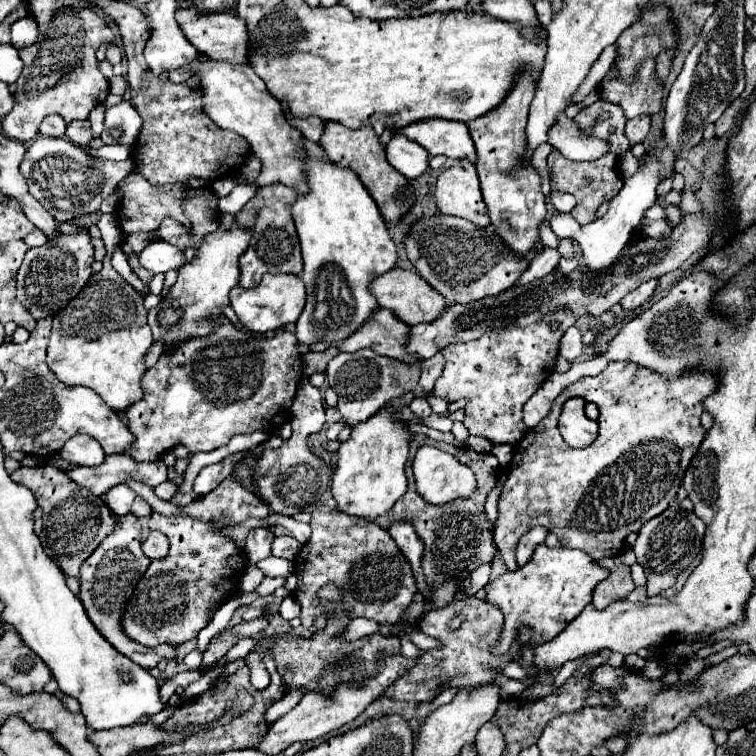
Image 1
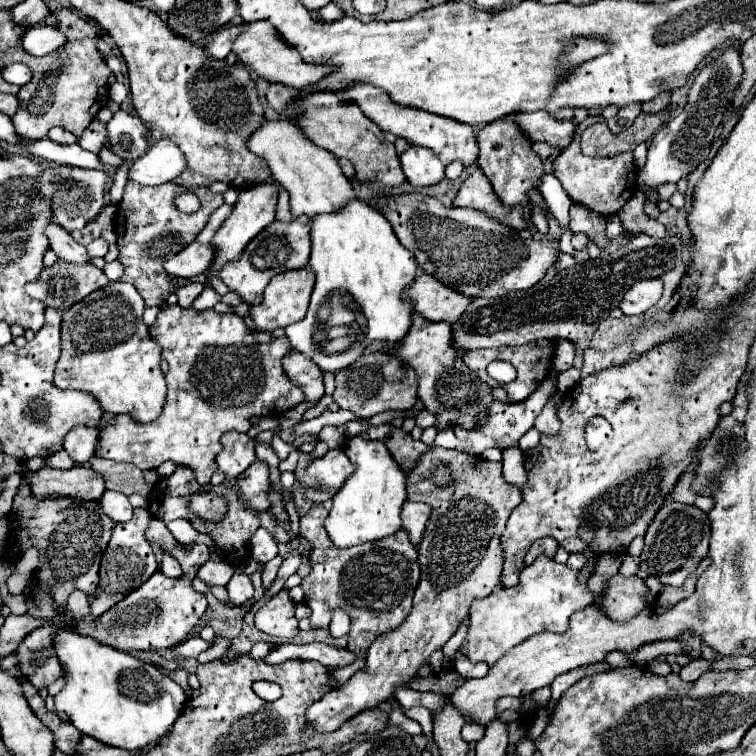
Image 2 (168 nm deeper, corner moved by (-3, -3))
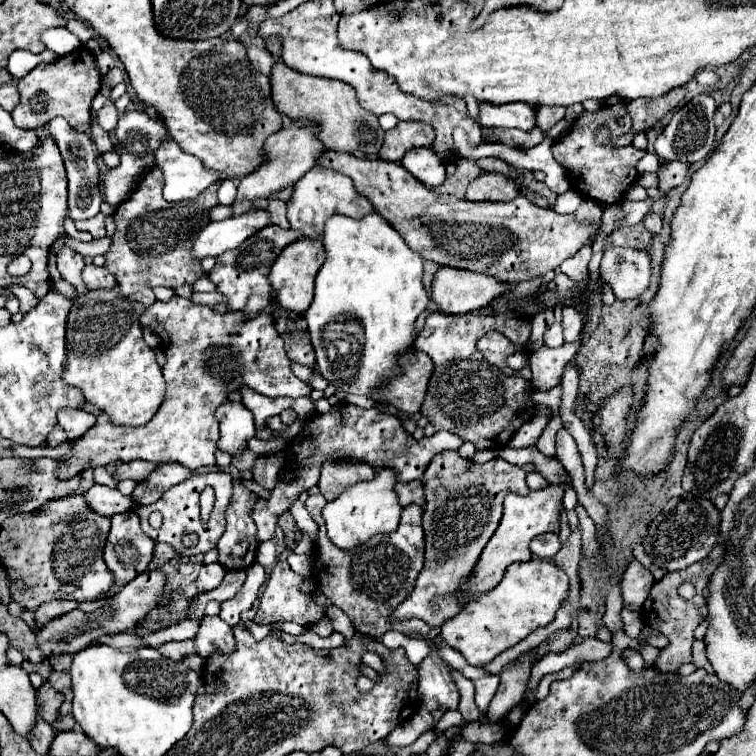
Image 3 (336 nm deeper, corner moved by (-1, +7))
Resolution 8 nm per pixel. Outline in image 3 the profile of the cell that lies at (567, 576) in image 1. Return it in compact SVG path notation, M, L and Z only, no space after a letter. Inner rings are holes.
M532 557L526 563L512 563L504 579L488 593L470 601L466 613L442 625L440 635L446 645L460 651L470 665L490 663L496 655L528 637L534 629L546 627L568 597L568 575L550 559Z

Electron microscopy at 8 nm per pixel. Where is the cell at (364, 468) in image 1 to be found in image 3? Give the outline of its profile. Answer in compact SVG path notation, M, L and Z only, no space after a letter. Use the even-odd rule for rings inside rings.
M376 467L374 469L376 475L370 481L358 481L354 485L350 485L348 489L344 489L344 493L340 493L334 501L330 501L324 511L324 523L328 529L328 537L330 541L340 547L340 549L352 549L354 545L368 541L372 535L376 533L390 533L396 531L398 523L400 523L400 503L398 503L398 495L396 495L396 469L392 467Z

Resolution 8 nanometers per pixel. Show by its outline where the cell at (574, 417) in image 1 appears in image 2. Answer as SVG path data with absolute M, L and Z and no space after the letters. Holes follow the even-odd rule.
M594 417L588 427L586 427L586 441L588 447L592 451L600 449L604 443L608 443L612 439L612 427L602 419L602 417Z

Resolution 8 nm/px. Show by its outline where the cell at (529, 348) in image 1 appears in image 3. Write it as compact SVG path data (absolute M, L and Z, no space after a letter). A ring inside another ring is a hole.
M490 331L486 333L480 341L478 341L478 351L484 355L484 359L492 365L496 365L498 369L502 369L506 375L520 375L524 379L530 379L532 377L532 371L530 367L522 367L520 371L510 371L506 367L506 357L508 355L514 355L516 353L516 345L504 337L502 333L498 331Z

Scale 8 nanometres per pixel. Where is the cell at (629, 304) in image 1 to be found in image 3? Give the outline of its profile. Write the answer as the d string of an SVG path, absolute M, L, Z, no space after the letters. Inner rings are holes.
M610 245L604 251L600 269L616 299L628 301L638 299L646 291L652 273L652 259L646 251Z

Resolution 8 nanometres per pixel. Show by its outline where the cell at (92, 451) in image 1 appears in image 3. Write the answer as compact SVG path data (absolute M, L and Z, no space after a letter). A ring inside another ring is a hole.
M62 409L58 413L58 425L66 431L68 441L80 439L92 425L96 423L96 417L82 411L82 409Z

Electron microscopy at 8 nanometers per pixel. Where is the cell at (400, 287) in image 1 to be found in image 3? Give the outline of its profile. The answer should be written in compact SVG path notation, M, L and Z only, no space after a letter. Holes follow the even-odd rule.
M440 267L432 277L432 301L444 313L470 313L486 307L506 285L482 273Z

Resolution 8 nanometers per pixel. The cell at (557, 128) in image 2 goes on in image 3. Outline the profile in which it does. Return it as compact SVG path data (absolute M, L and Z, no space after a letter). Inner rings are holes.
M528 103L480 105L480 123L486 127L516 127L532 131L536 127L536 109Z

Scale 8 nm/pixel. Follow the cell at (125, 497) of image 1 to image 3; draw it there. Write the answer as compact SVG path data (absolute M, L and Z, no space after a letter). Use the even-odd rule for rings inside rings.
M106 485L90 487L84 493L84 497L86 497L86 503L90 505L90 509L94 509L96 513L106 515L106 517L112 517L116 513L126 513L136 507L136 503L130 497L122 495L118 489L106 487Z

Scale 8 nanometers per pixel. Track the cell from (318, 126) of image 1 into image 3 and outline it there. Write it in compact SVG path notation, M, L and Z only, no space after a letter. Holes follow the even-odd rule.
M250 47L248 49L248 59L250 63L254 65L254 69L258 69L260 73L264 75L270 75L272 73L272 67L274 67L274 57L268 49L262 49L262 47Z

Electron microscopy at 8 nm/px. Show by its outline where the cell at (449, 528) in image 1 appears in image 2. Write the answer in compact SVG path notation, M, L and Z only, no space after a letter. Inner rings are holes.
M432 447L428 453L424 453L420 457L418 465L408 475L406 489L408 489L408 501L424 501L432 507L432 515L426 523L424 537L418 545L418 553L420 553L418 563L422 567L422 577L420 577L420 583L414 593L414 607L412 607L408 619L404 619L404 623L400 627L396 627L394 631L388 631L372 641L372 645L368 649L368 657L366 657L368 671L358 671L356 675L350 677L348 683L336 687L336 691L326 693L318 703L314 703L308 709L308 713L306 713L308 721L320 733L336 731L344 721L348 721L356 713L366 711L366 709L374 709L378 703L392 697L394 687L404 685L406 679L416 675L420 665L436 649L442 649L444 643L456 633L462 619L468 617L468 609L470 609L472 601L488 597L500 583L500 573L502 573L500 535L504 531L504 525L506 525L510 511L522 501L522 491L504 481L502 463L492 463L492 461L480 459L476 455ZM440 463L444 463L454 477L454 483L450 487L438 487L436 483L432 483L432 469L436 469Z

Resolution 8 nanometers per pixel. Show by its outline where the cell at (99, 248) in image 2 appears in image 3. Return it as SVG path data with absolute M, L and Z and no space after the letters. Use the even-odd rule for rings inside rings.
M98 213L98 217L92 217L92 219L88 219L88 221L78 221L78 229L80 229L80 231L88 231L94 239L106 237L104 213Z

